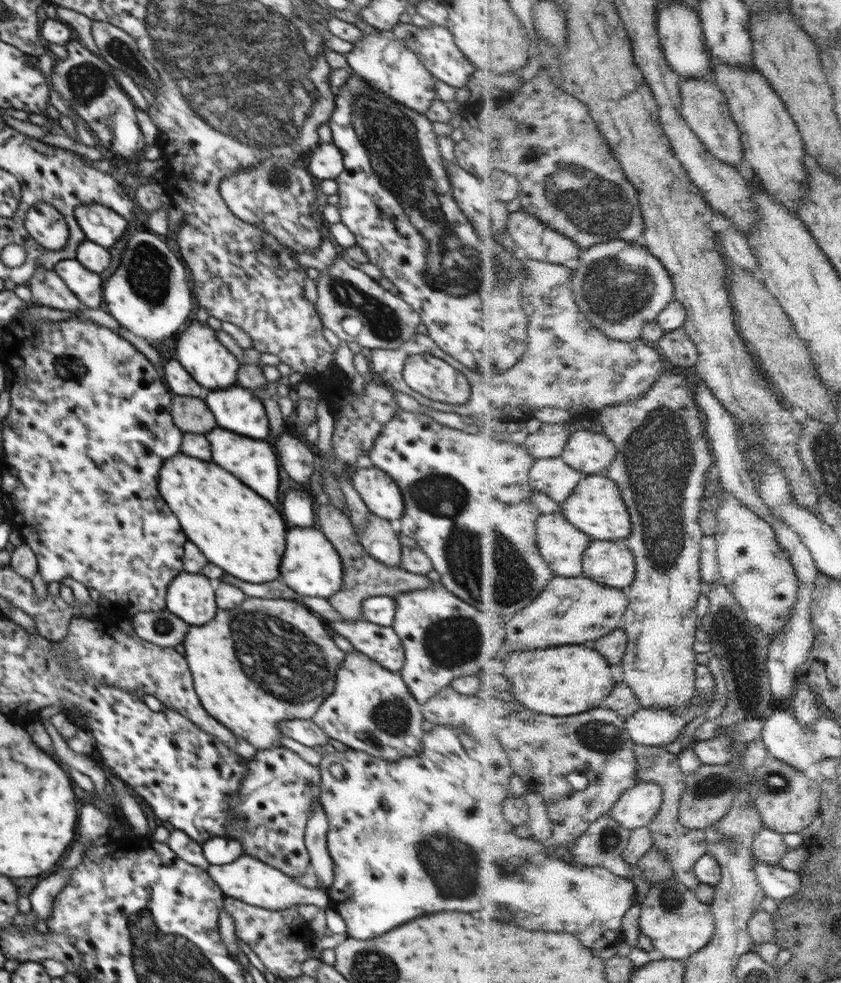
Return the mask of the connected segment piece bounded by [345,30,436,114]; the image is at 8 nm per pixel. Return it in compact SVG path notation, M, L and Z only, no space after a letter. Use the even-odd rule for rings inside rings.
M392 30L363 34L363 39L354 43L354 48L345 54L353 73L365 80L374 90L379 90L414 112L424 114L436 98L436 91L432 74L423 65L420 57L396 38Z

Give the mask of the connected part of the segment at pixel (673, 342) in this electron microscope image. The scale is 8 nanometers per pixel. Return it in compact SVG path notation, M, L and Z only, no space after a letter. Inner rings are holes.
M685 327L667 332L659 344L670 366L682 369L697 366L700 357L699 347Z

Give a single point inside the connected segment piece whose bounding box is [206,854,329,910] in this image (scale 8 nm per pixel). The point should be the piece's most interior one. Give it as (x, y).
(249, 880)

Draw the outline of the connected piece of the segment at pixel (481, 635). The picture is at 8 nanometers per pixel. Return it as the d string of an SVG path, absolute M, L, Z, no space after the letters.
M431 584L394 598L396 612L391 627L405 650L404 666L398 671L412 697L422 706L460 677L496 671L505 653L509 621L501 612L480 612L462 602L442 584Z

